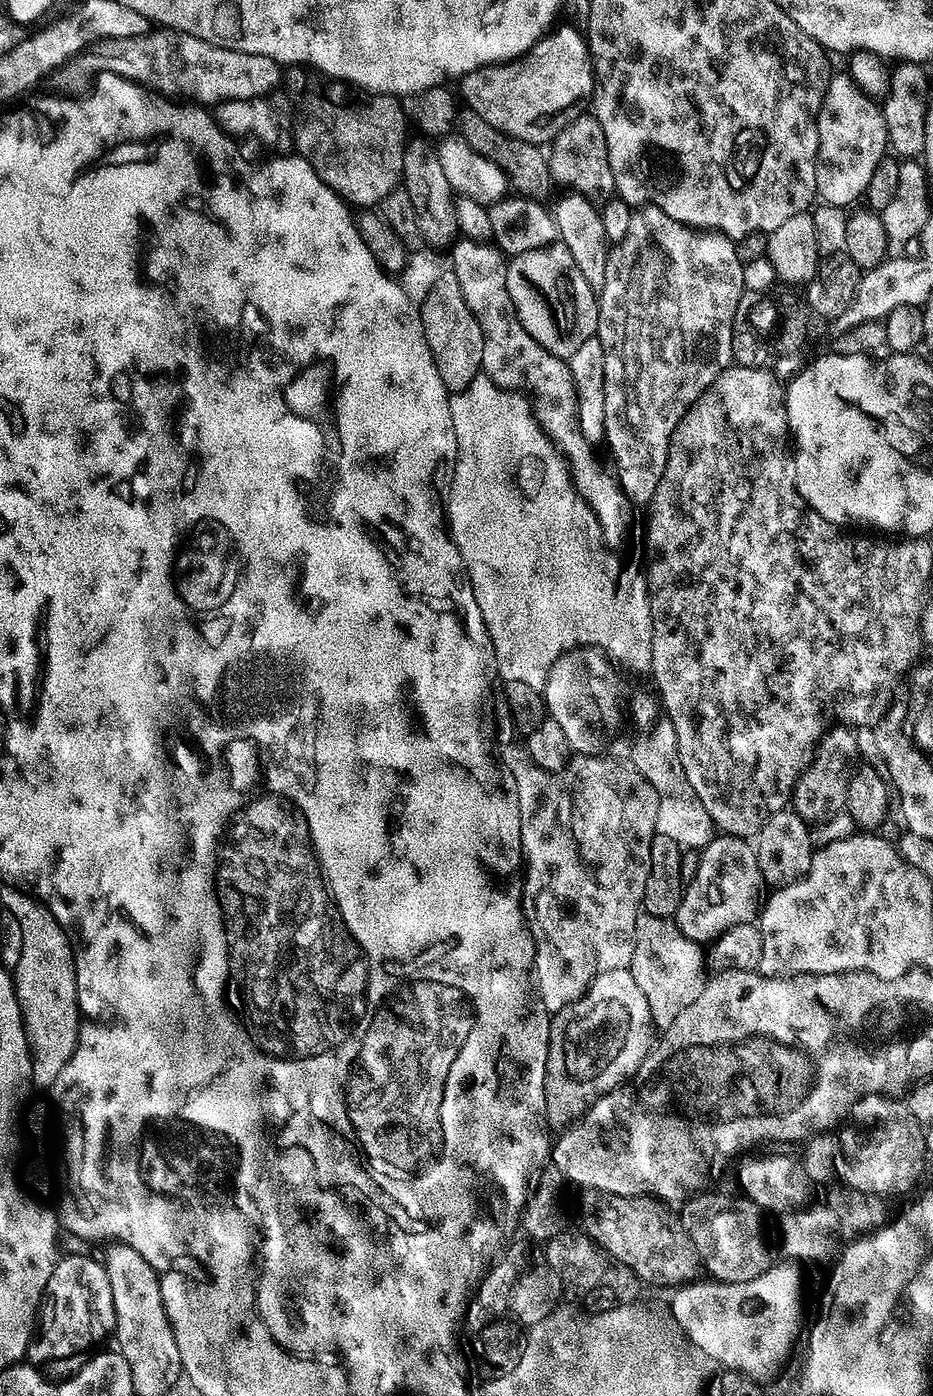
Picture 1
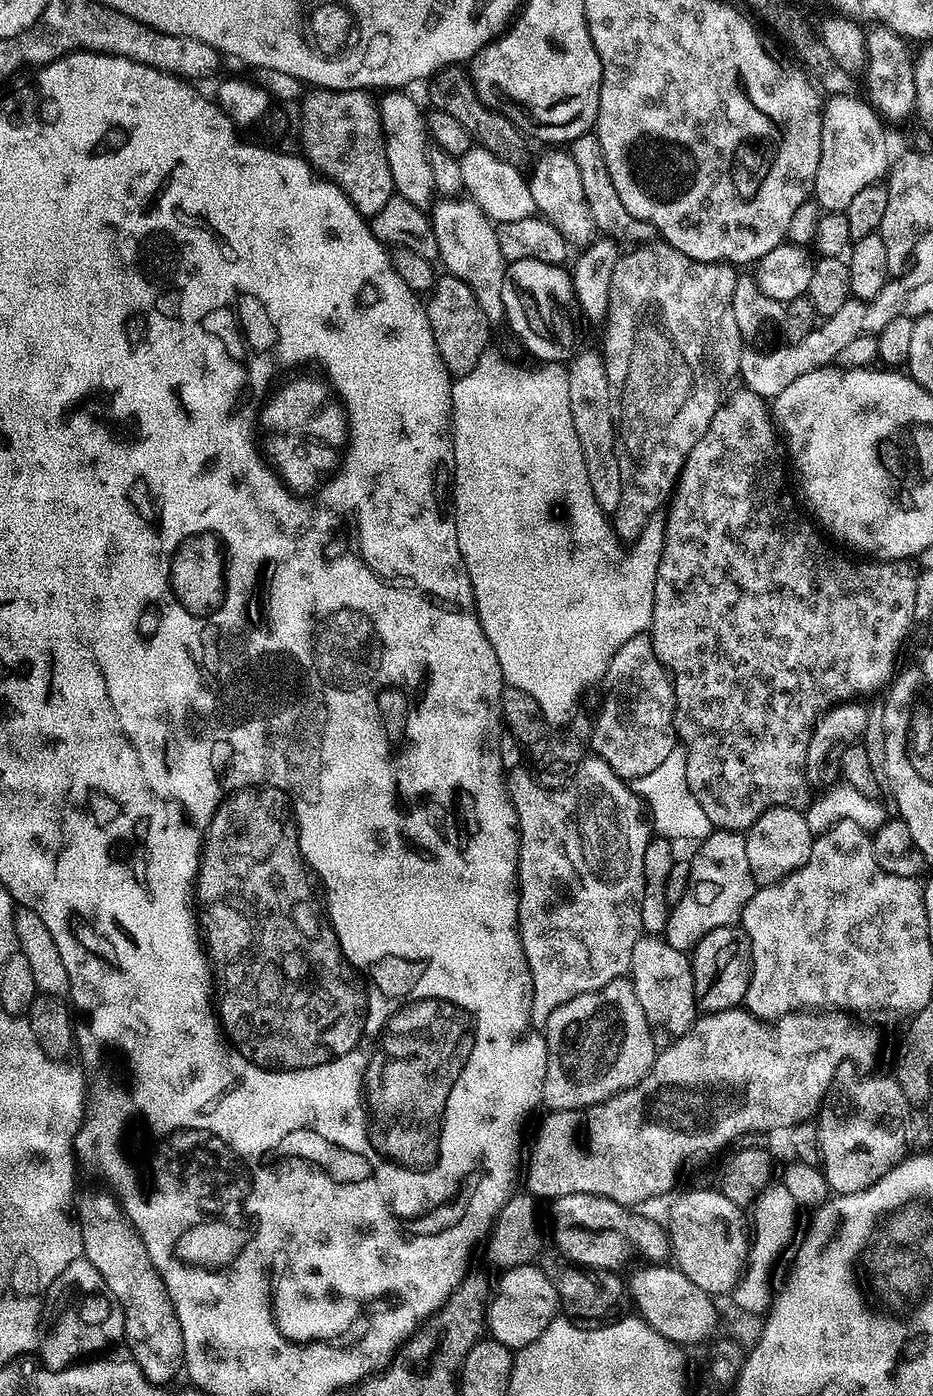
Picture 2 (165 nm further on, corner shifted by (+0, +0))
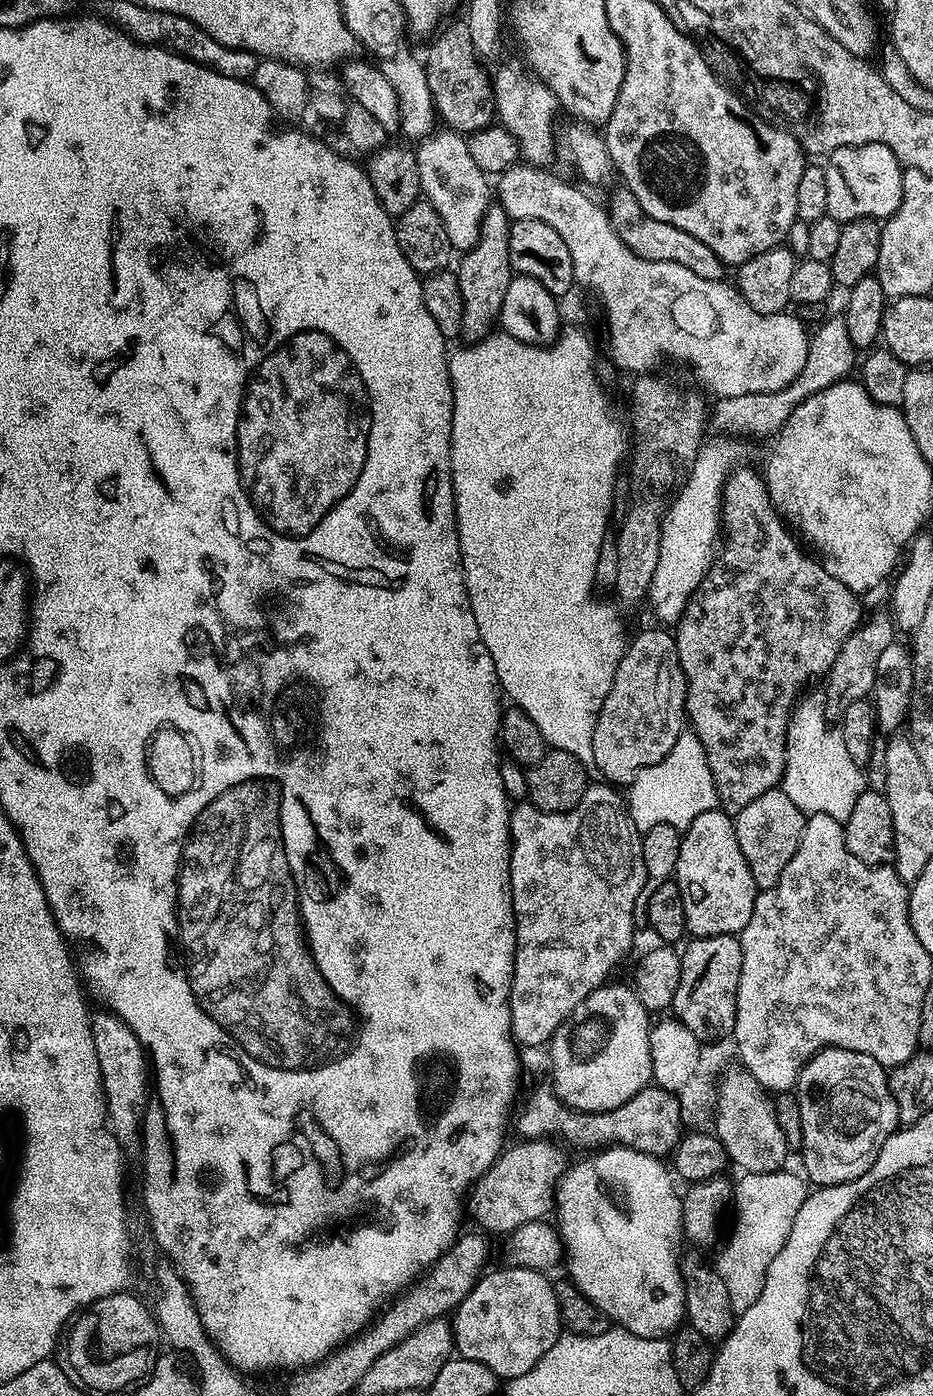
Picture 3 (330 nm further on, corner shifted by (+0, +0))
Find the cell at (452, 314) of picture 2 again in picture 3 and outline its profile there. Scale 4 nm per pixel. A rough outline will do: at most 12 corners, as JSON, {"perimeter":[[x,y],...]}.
{"perimeter":[[489,203],[476,247],[459,257],[462,332],[497,327],[513,278],[512,220]]}

